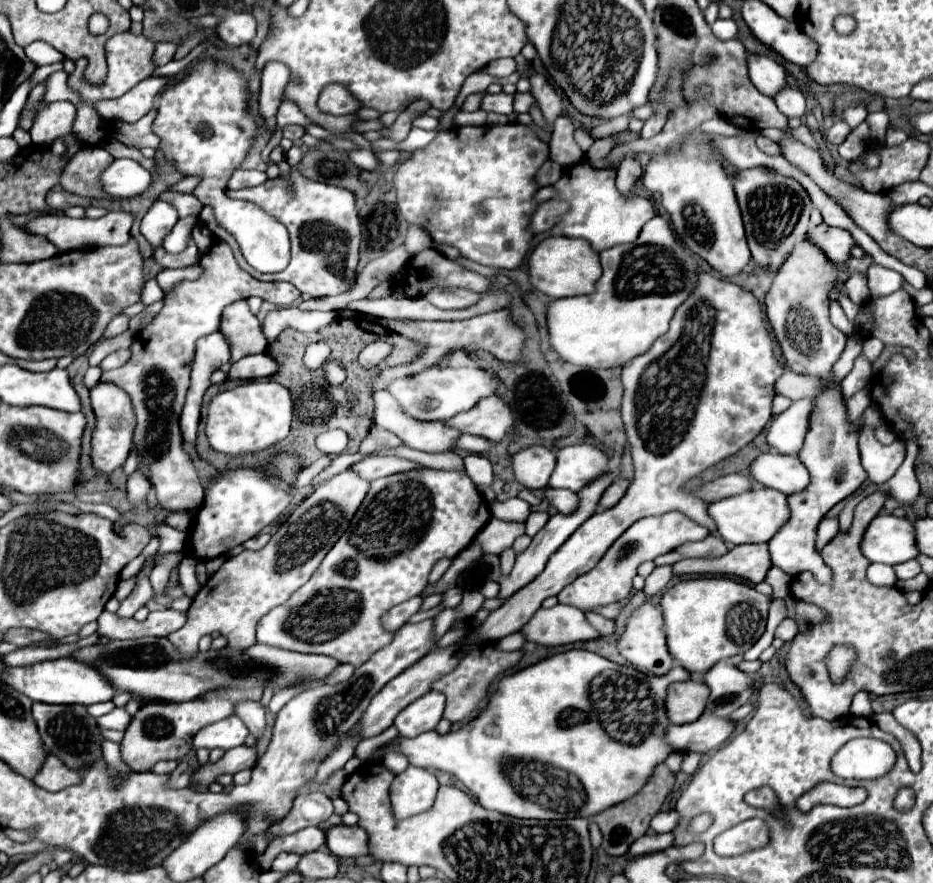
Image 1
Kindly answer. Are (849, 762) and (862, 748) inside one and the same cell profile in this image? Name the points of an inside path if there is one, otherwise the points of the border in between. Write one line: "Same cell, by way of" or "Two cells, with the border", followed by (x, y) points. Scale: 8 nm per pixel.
Same cell, by way of (857, 756)

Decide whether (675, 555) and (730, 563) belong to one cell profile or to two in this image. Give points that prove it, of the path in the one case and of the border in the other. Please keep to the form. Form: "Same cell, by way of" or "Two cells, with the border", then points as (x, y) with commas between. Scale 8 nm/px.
Two cells, with the border (673, 566), (676, 563), (678, 563), (678, 561), (684, 559), (716, 558), (725, 555), (729, 551), (730, 546)

